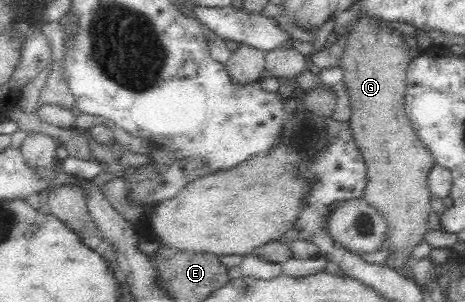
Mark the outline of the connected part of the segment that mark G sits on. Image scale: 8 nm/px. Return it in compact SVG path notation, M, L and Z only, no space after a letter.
M359 18L347 33L347 47L341 58L344 73L344 85L348 88L351 101L351 118L348 120L354 142L365 161L366 185L361 198L367 201L382 217L385 218L387 230L384 243L380 249L388 254L382 265L403 272L412 267L412 251L424 241L428 233L428 217L432 211L432 192L428 185L428 173L435 165L434 156L417 137L417 133L405 114L406 71L408 69L408 48L396 31L380 31L380 21L376 18Z

